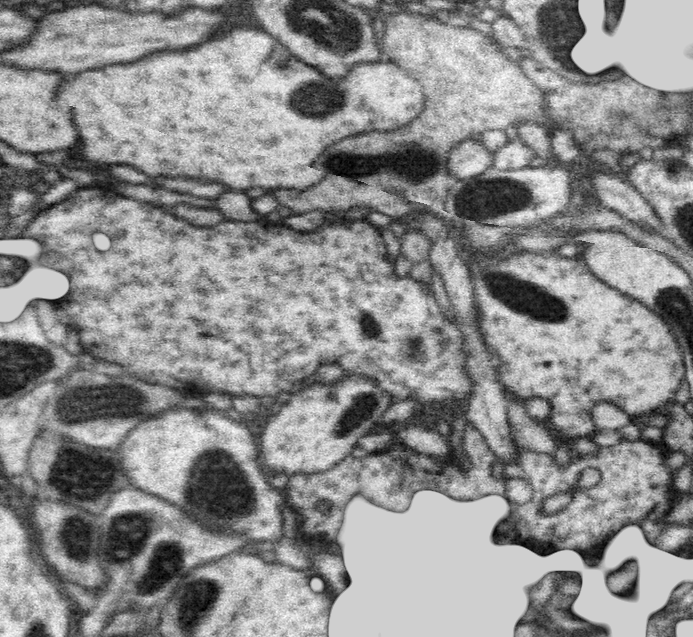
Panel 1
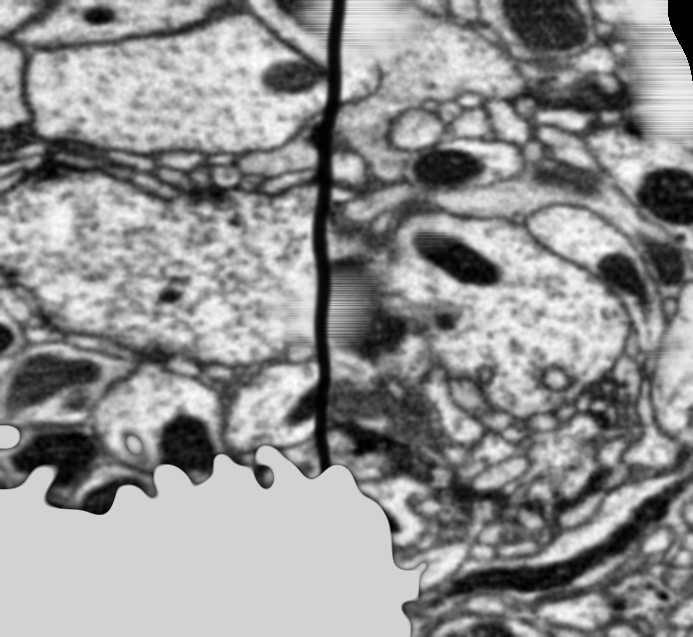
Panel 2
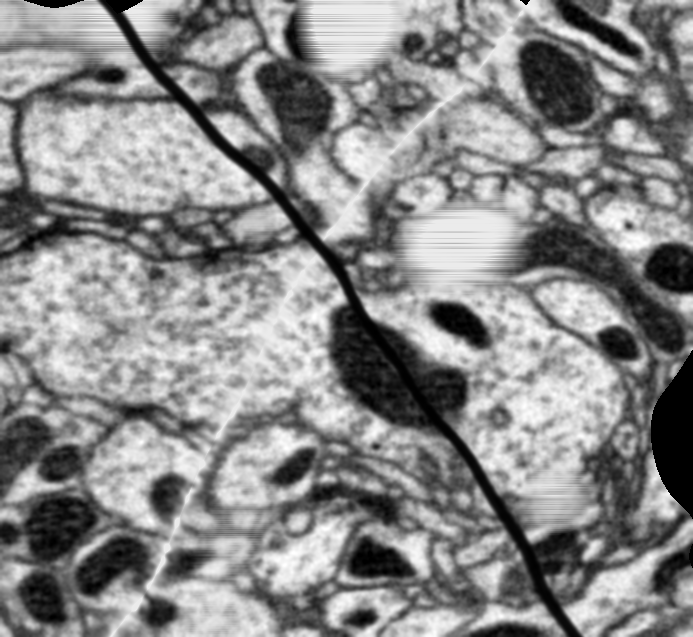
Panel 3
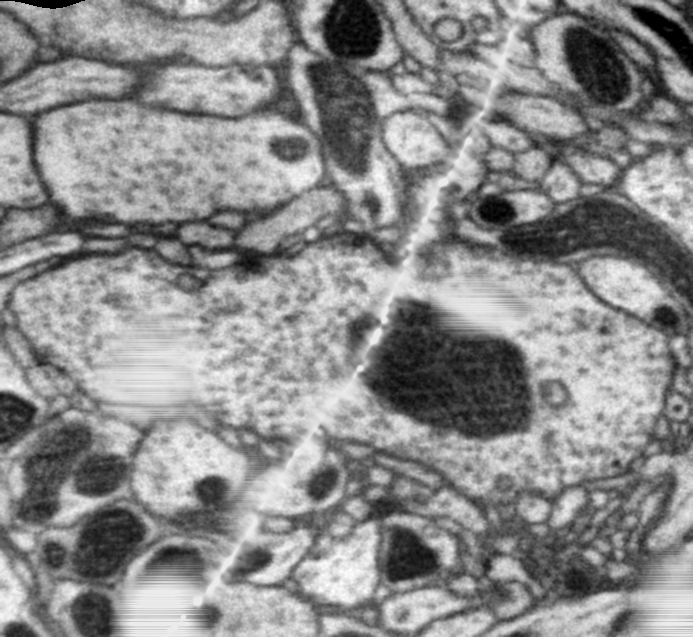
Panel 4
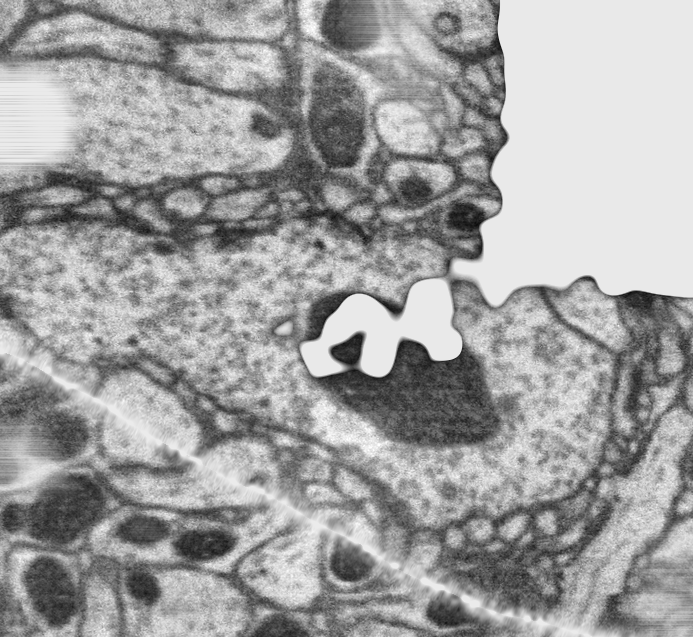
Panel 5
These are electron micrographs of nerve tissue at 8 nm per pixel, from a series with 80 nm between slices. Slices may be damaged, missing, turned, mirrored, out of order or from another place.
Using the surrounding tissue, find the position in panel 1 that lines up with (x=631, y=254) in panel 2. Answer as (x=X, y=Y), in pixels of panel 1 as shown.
(x=681, y=288)

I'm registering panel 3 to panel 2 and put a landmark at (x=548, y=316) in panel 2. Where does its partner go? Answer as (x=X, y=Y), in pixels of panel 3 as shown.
(x=554, y=388)

